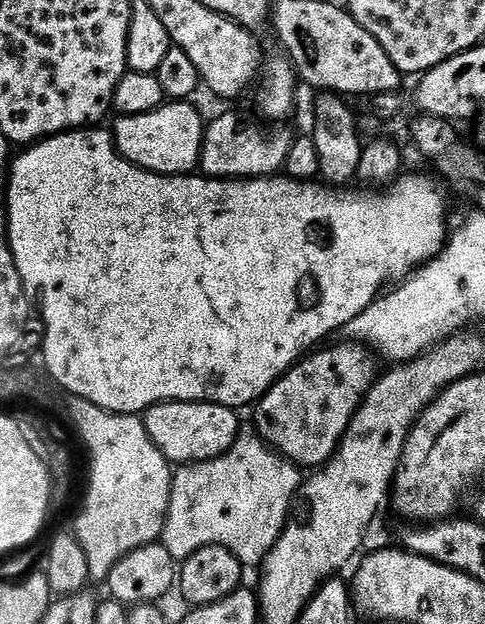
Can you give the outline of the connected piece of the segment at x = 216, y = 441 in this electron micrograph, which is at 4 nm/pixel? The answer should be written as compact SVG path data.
M158 403L144 413L148 437L160 449L160 453L171 464L203 463L220 457L230 448L240 434L239 412L233 407L219 403Z

